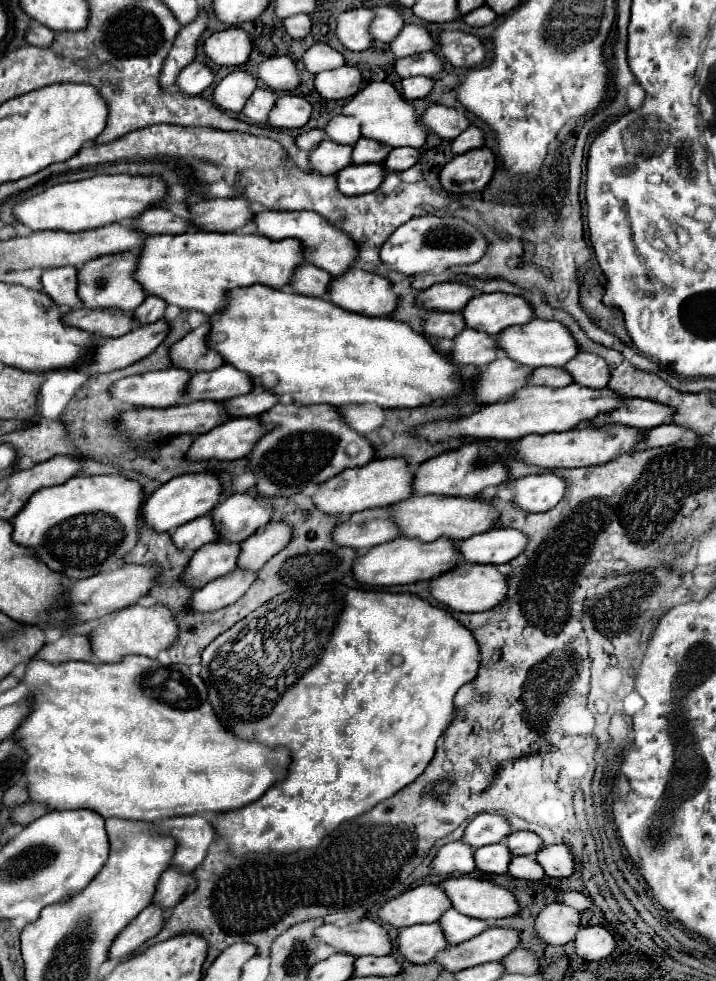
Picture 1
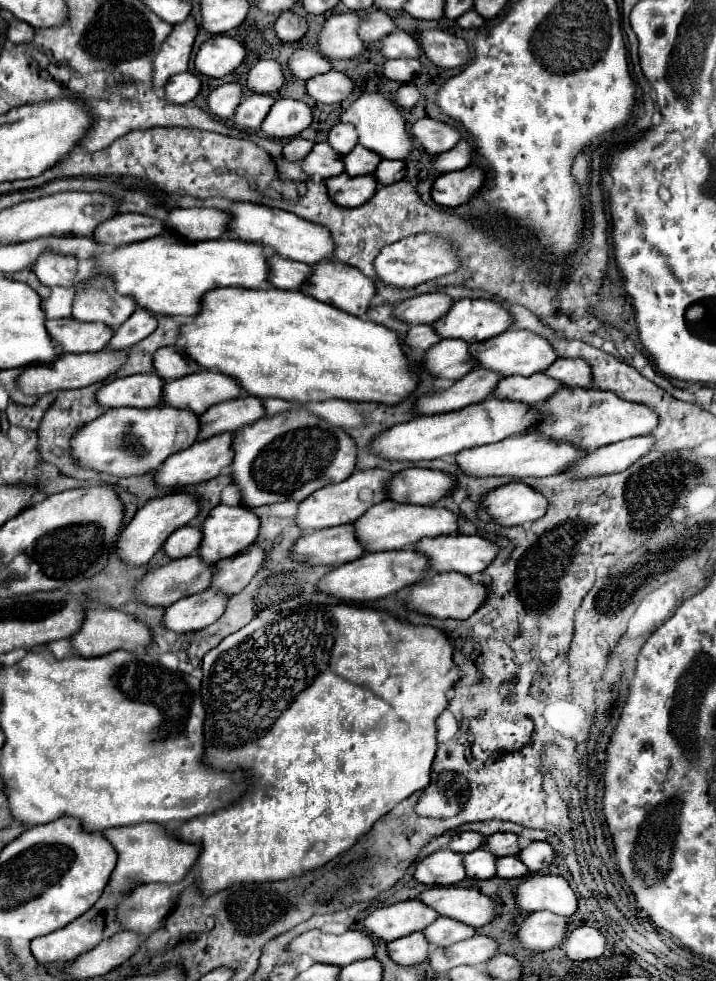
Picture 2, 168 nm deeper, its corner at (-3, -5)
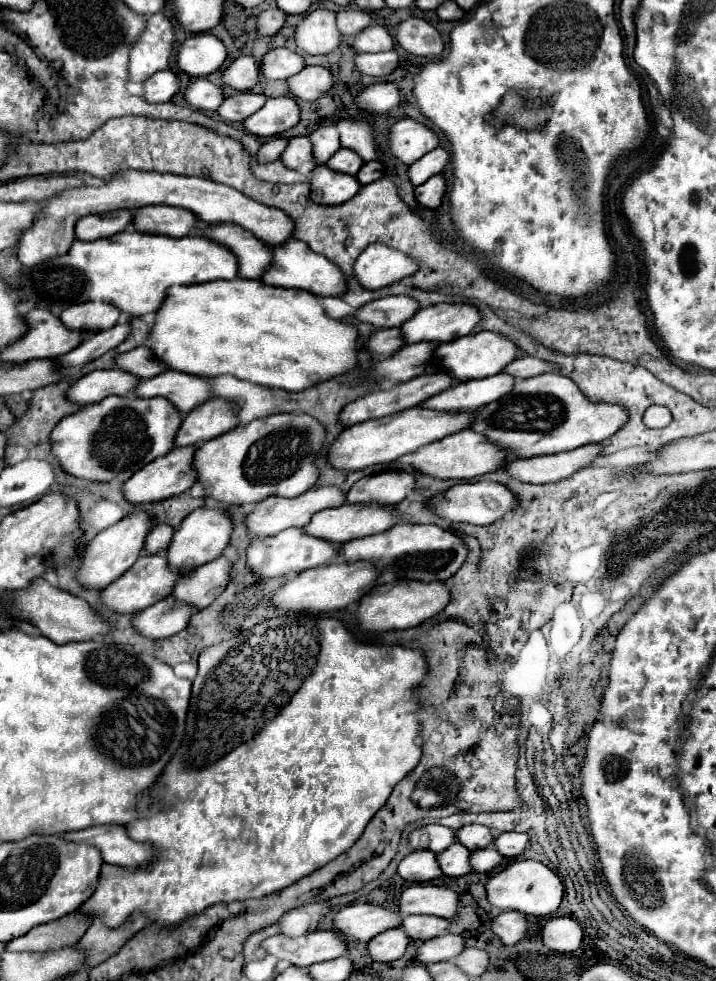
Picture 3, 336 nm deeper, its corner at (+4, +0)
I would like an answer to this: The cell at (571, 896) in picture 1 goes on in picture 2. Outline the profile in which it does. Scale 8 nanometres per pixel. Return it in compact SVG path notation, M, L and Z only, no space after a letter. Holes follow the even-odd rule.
M528 875L514 895L518 907L530 913L548 909L556 915L570 917L578 907L574 891L570 891L570 885L560 875Z

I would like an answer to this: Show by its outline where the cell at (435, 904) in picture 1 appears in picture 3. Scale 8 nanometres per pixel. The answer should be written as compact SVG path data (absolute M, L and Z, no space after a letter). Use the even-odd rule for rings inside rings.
M353 902L333 916L333 928L353 940L369 942L373 936L401 926L401 914L377 904Z

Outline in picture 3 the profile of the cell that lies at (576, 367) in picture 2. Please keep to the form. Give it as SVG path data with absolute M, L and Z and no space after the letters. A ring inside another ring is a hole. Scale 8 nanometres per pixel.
M521 356L515 358L511 364L507 364L507 368L503 368L503 372L515 376L515 378L531 378L531 376L539 376L543 372L553 372L553 368L537 358L531 356Z

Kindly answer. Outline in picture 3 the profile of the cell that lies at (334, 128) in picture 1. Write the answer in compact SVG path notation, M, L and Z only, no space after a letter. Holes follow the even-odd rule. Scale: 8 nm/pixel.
M321 126L315 132L309 134L309 140L313 144L313 160L315 164L325 164L341 146L339 146L339 134L335 126Z

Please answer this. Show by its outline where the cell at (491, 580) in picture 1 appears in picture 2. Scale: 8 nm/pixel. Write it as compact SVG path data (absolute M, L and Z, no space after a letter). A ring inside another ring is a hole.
M434 573L432 577L426 577L410 587L408 607L438 619L466 619L484 605L488 595L490 589L484 583L472 581L470 577L462 577L462 573Z

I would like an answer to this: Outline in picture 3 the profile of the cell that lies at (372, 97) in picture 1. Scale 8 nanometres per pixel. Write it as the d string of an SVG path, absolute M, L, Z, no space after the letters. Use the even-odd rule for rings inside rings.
M359 118L359 120L341 120L337 124L339 130L339 140L341 148L351 148L357 152L365 162L377 158L377 142L375 142L375 132L373 126Z

